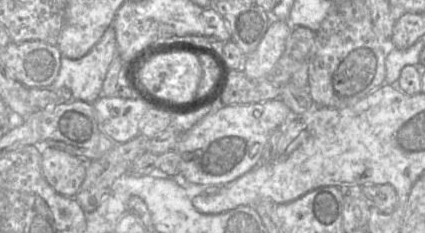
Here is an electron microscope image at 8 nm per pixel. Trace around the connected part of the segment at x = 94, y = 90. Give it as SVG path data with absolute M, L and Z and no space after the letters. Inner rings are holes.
M113 23L97 44L82 58L73 60L62 56L57 78L49 89L70 89L74 100L94 103L101 95L109 66L117 56Z

